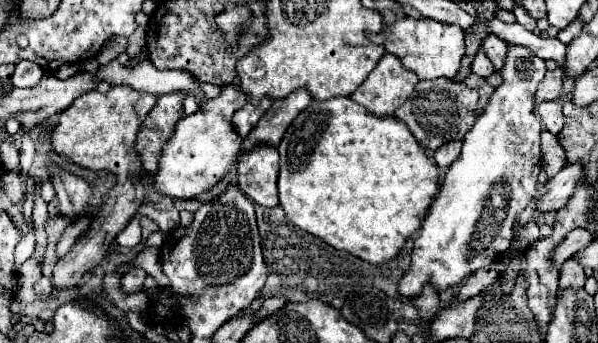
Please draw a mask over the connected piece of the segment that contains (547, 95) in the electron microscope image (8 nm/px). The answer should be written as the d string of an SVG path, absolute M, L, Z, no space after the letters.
M557 67L555 71L547 71L545 79L539 83L539 89L535 93L535 105L557 99L561 95L561 87L563 87L563 69Z

